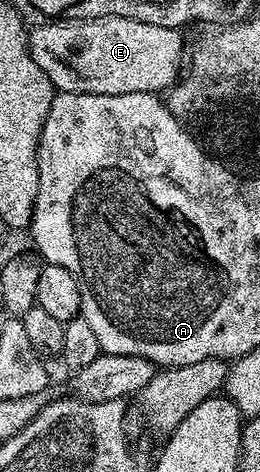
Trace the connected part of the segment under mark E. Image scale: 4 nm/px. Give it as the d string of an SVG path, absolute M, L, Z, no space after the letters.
M72 16L72 21L63 21L67 19L47 19L41 25L34 26L30 30L27 46L31 48L31 54L36 63L49 75L49 79L55 84L56 90L61 93L92 93L93 95L129 95L130 93L153 93L162 94L171 88L181 76L181 70L185 65L185 49L183 53L183 33L177 29L169 27L153 27L153 23L141 23L132 17L83 17Z

